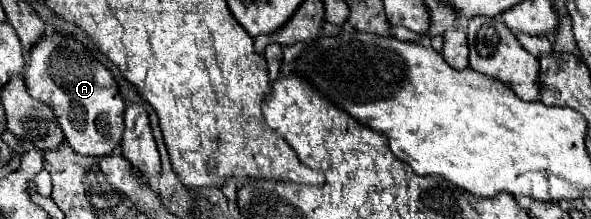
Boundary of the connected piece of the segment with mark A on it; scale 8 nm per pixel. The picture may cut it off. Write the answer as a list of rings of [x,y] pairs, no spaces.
[[[52,33],[52,35],[44,35],[36,45],[34,45],[34,49],[32,49],[32,53],[30,53],[30,65],[26,63],[26,71],[24,71],[24,79],[26,79],[26,85],[28,85],[28,93],[34,97],[34,99],[38,99],[38,101],[42,101],[42,103],[46,103],[52,111],[54,111],[54,115],[56,115],[56,119],[58,119],[58,123],[60,123],[60,127],[62,127],[62,131],[64,131],[64,135],[66,135],[66,141],[68,141],[68,145],[76,151],[76,153],[80,153],[80,155],[92,155],[92,157],[104,157],[104,155],[110,155],[118,145],[120,145],[120,139],[122,139],[122,131],[124,131],[124,109],[126,109],[126,105],[124,105],[124,101],[122,101],[122,97],[118,95],[118,87],[116,87],[116,81],[112,79],[112,75],[110,75],[110,71],[102,65],[102,63],[98,63],[90,53],[88,53],[88,49],[86,49],[86,45],[82,45],[82,43],[78,43],[78,41],[74,41],[72,37],[64,37],[64,35],[58,35],[58,33]]]

